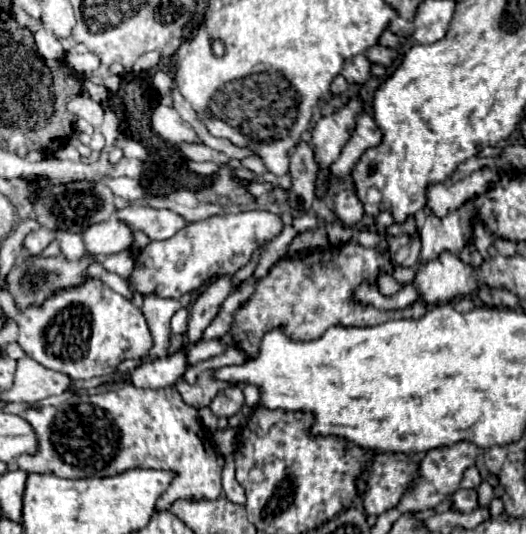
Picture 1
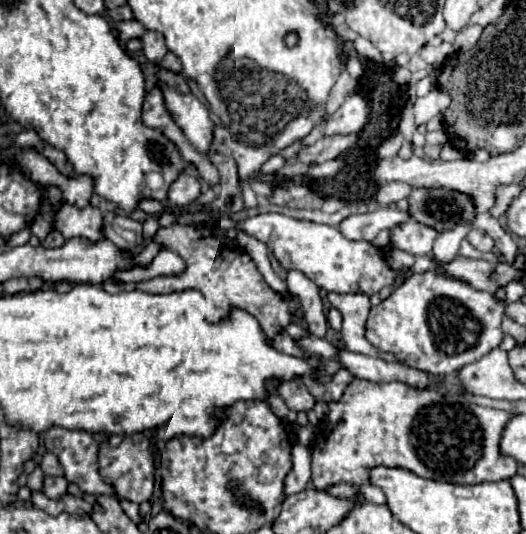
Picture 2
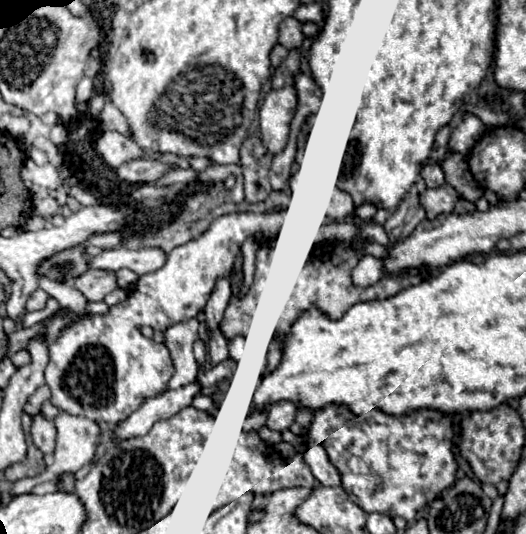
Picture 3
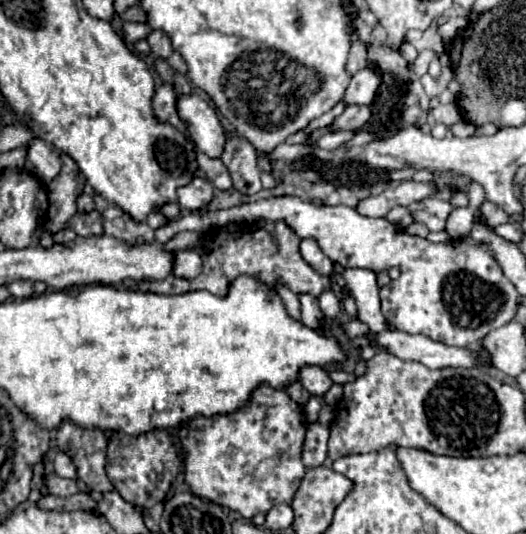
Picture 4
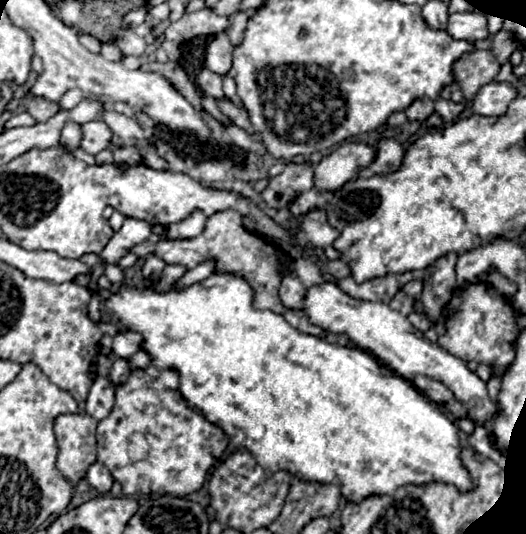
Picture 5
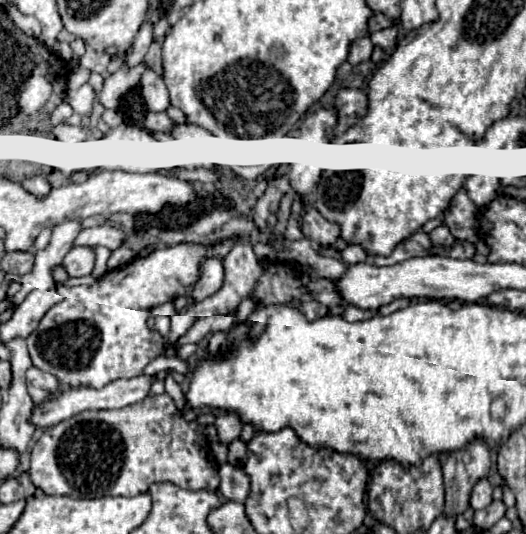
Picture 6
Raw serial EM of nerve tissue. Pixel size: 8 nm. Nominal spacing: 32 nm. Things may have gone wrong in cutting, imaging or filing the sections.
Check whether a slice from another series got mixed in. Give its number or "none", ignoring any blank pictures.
none

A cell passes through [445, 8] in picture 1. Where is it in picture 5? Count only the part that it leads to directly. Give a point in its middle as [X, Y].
[493, 101]

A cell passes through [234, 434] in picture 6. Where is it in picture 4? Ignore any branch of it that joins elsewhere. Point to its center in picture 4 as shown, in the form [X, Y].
[314, 382]

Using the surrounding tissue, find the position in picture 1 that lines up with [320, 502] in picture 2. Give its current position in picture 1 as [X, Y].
[213, 511]

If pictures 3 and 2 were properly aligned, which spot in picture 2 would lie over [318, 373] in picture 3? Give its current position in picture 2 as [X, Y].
[246, 368]

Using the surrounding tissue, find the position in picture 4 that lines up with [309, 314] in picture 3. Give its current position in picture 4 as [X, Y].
[247, 285]

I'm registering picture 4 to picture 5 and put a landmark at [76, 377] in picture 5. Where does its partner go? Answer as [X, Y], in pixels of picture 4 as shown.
[347, 438]

